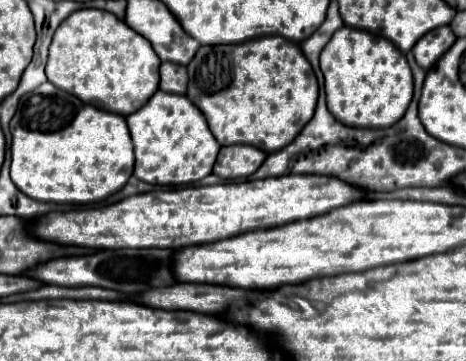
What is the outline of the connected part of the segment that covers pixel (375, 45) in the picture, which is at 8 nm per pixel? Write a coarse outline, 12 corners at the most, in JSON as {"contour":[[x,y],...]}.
{"contour":[[340,27],[320,53],[326,103],[390,127],[412,101],[406,55]]}

